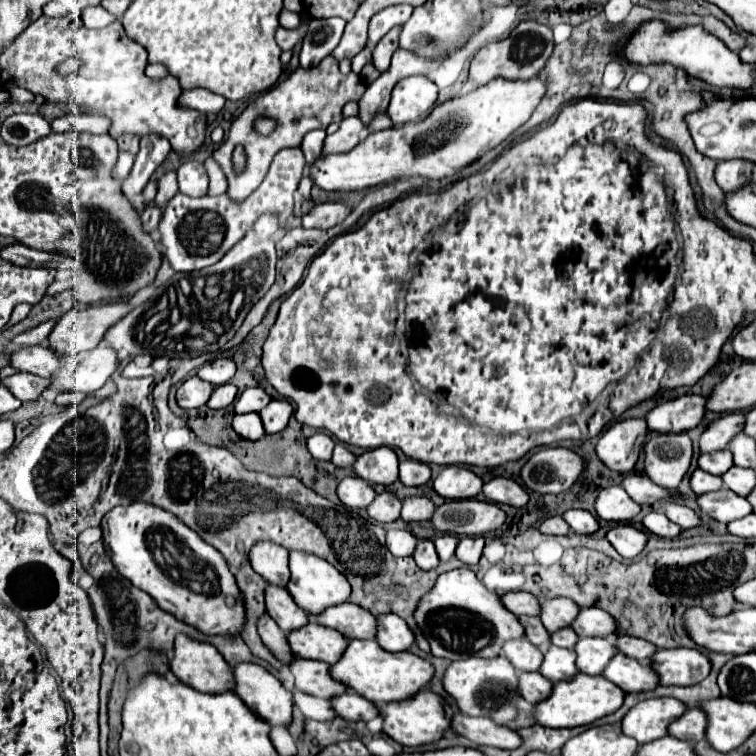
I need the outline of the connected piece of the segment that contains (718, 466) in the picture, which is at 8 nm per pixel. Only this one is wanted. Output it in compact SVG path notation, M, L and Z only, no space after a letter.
M723 449L717 453L703 453L699 457L699 469L711 473L711 475L723 475L733 467L733 459L731 459L731 451Z

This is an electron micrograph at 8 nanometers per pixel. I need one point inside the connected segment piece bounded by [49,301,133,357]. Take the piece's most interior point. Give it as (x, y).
(76, 331)

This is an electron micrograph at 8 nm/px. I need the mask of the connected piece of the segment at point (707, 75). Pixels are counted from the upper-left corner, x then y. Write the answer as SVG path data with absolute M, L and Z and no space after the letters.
M661 21L643 23L643 27L639 27L639 31L623 47L623 55L637 65L649 65L661 61L673 63L675 67L681 67L687 75L697 77L715 87L731 87L731 89L747 91L755 85L755 65L743 63L737 53L729 51L725 43L721 43L717 37L703 31L703 27L691 25L691 27L667 31L667 27Z

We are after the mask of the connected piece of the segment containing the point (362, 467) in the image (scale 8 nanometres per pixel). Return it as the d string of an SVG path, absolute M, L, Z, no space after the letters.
M379 447L373 451L367 451L357 457L353 471L369 481L369 483L381 483L381 485L391 485L397 481L399 471L397 471L397 455L389 447Z

